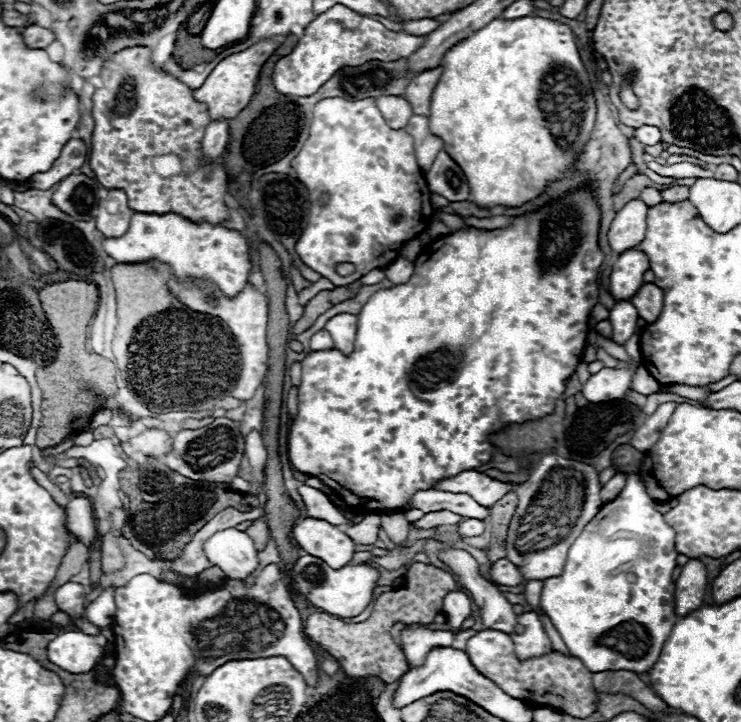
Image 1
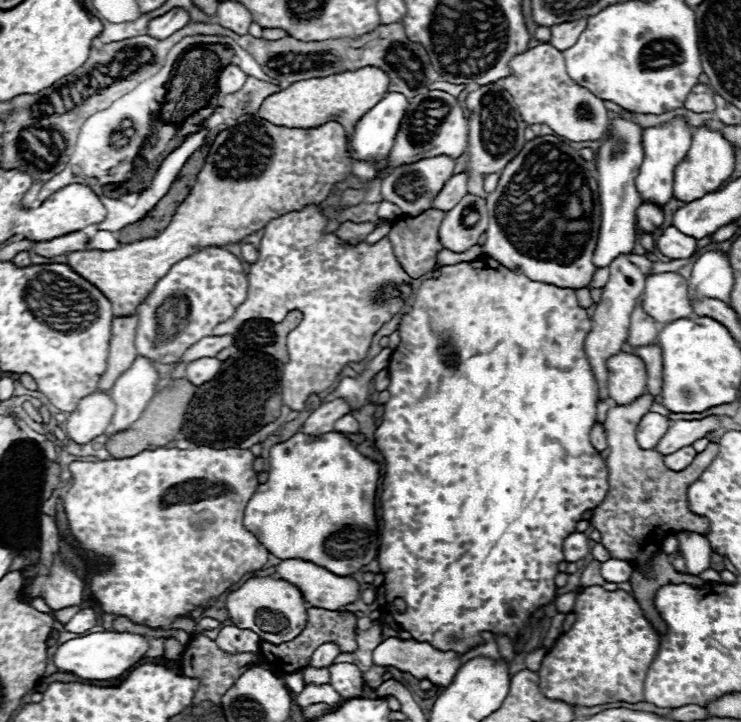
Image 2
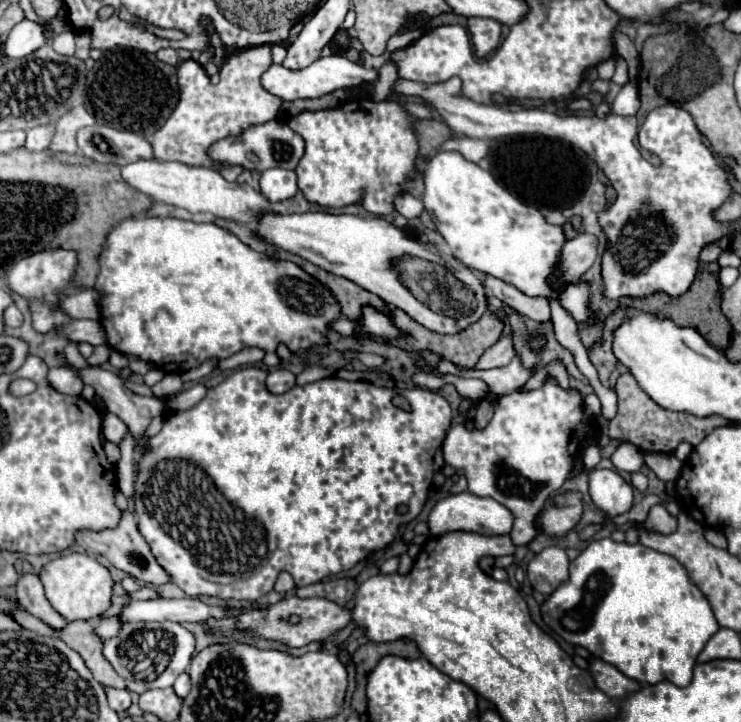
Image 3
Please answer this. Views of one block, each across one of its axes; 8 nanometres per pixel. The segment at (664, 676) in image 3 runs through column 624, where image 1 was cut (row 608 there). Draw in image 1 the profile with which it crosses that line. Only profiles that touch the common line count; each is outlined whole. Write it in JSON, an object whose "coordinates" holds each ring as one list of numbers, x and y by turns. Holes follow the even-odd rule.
{"coordinates":[[630,474,624,490,604,504,598,516,586,524,578,540,572,542,562,574,544,580,540,606,562,636,570,654,580,658,590,672,628,670,644,674,656,664,670,628,678,622,674,610,676,582,672,580,678,556,674,536,676,532,662,520,662,514,652,508,652,498,648,496,640,476]]}

